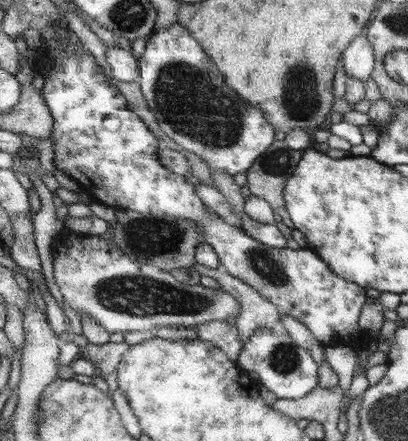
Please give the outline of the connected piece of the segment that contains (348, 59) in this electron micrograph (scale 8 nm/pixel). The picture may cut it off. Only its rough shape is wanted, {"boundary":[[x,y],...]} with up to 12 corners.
{"boundary":[[357,37],[345,49],[347,77],[365,81],[375,67],[373,44]]}

